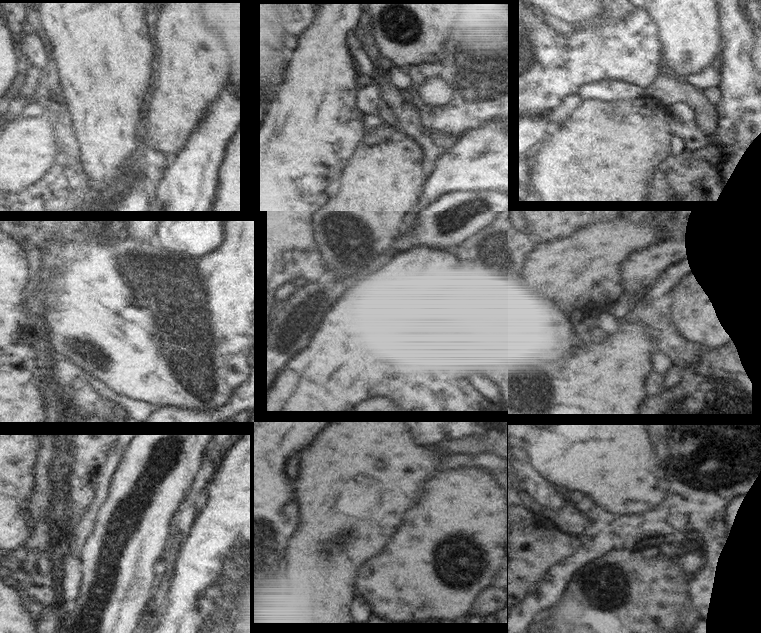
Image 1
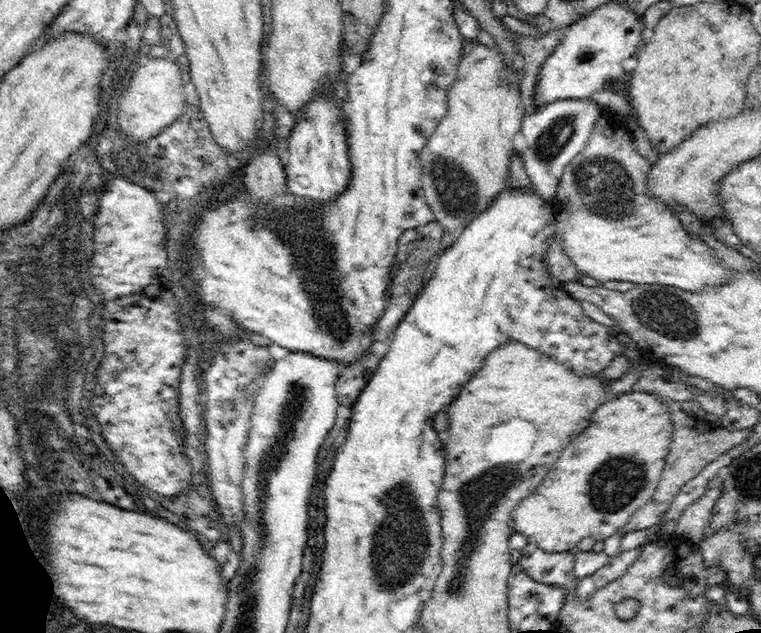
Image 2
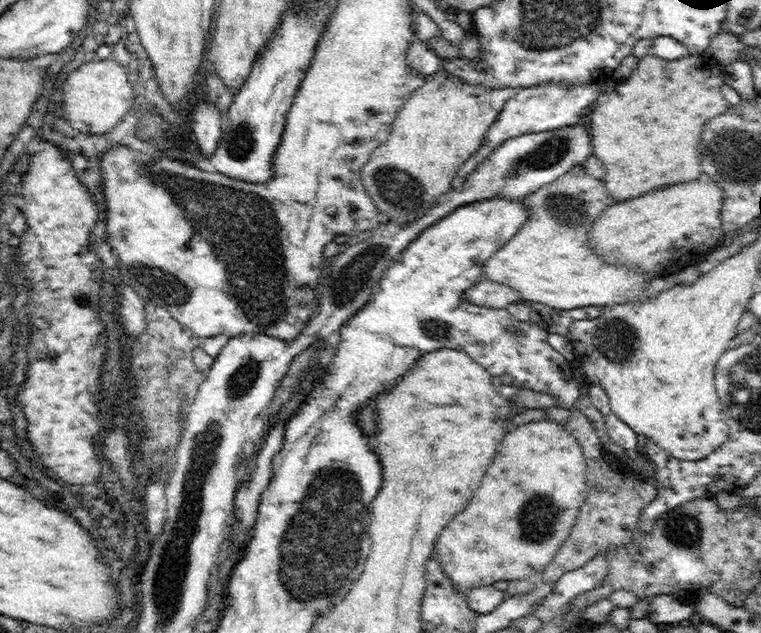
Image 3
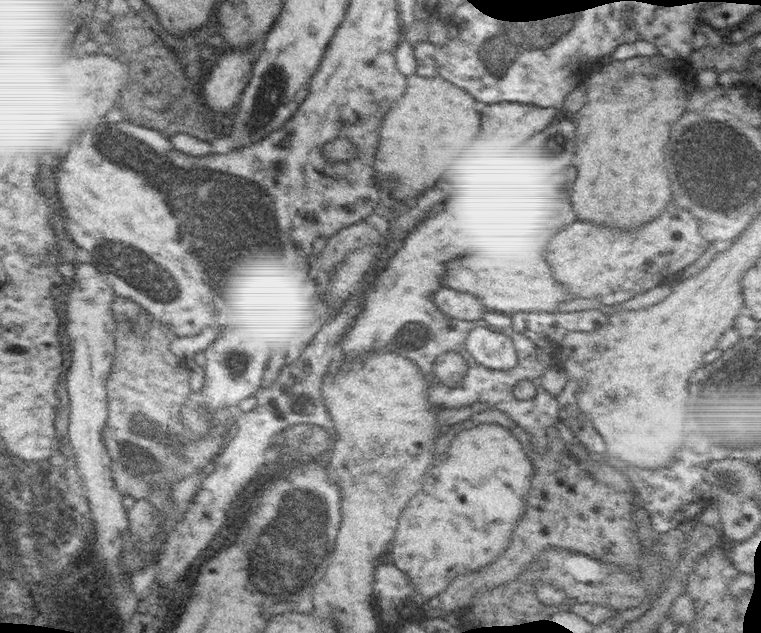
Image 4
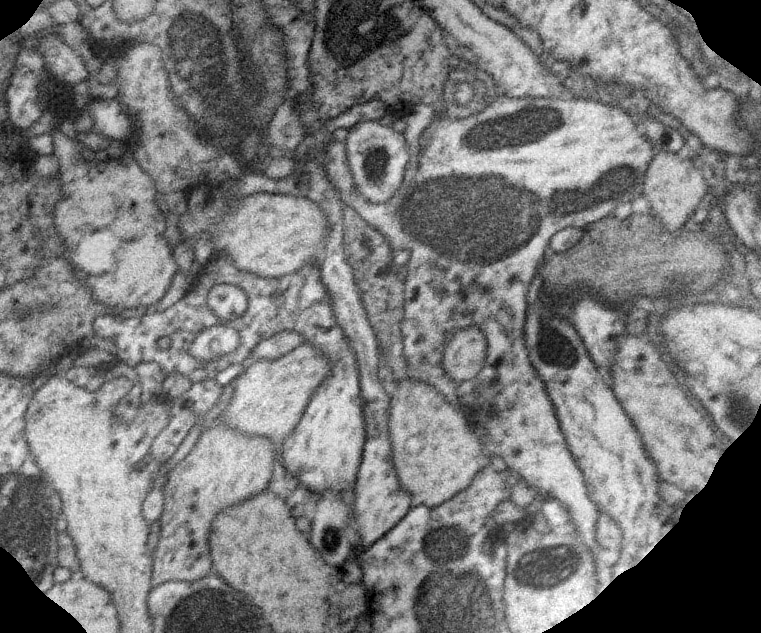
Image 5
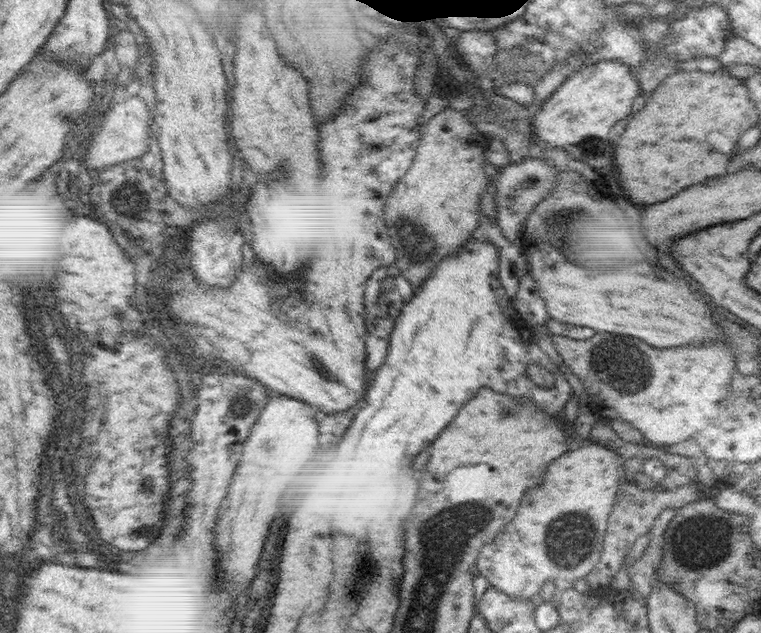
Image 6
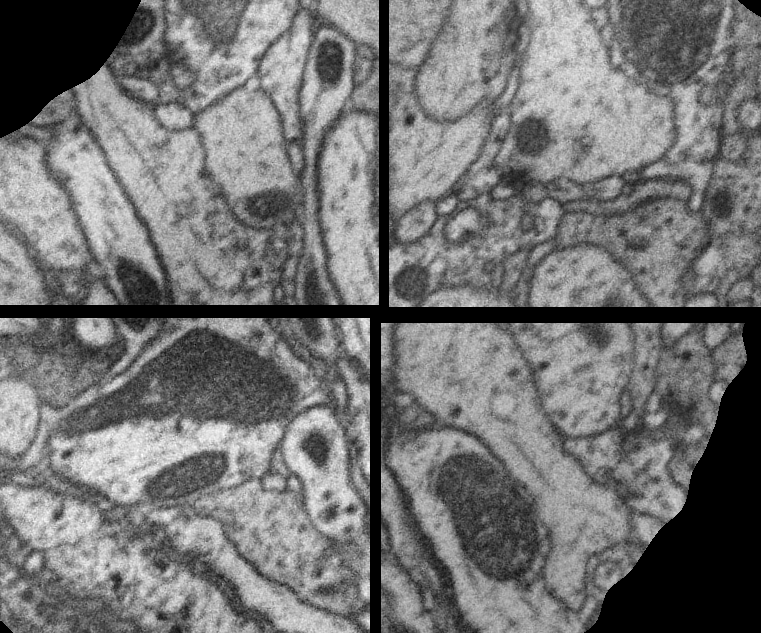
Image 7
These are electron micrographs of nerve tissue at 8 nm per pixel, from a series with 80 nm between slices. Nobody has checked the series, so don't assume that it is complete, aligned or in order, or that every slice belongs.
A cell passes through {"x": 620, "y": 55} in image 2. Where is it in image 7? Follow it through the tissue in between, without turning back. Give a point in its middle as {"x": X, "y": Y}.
{"x": 281, "y": 68}

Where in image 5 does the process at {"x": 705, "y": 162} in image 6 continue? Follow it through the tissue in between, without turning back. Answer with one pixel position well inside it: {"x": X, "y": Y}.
{"x": 256, "y": 549}

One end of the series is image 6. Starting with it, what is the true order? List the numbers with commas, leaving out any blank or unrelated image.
6, 2, 1, 3, 7, 4, 5

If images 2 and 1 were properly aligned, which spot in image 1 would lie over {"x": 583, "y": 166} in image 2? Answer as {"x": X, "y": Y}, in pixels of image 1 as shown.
{"x": 487, "y": 238}

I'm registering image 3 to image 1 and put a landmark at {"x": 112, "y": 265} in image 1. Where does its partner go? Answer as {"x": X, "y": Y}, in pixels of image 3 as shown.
{"x": 181, "y": 199}

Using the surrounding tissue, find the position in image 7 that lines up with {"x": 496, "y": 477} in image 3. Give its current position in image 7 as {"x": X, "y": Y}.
{"x": 538, "y": 343}

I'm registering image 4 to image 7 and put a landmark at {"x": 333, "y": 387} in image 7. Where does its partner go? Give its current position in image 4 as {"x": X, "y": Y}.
{"x": 290, "y": 351}

